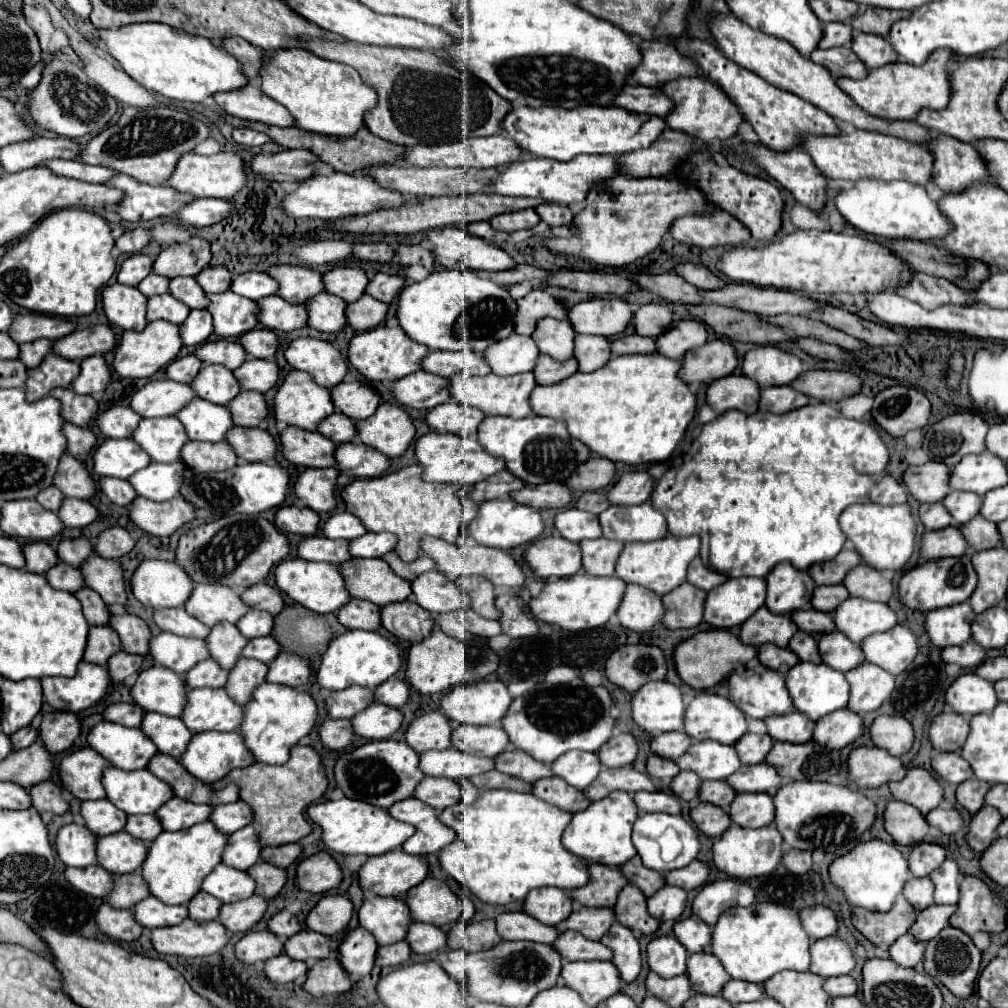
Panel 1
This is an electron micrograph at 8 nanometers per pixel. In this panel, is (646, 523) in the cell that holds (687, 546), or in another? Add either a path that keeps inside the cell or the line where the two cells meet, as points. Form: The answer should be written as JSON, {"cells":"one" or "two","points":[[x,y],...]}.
{"cells":"two","points":[[624,544],[656,541],[657,539],[665,538],[668,534]]}

